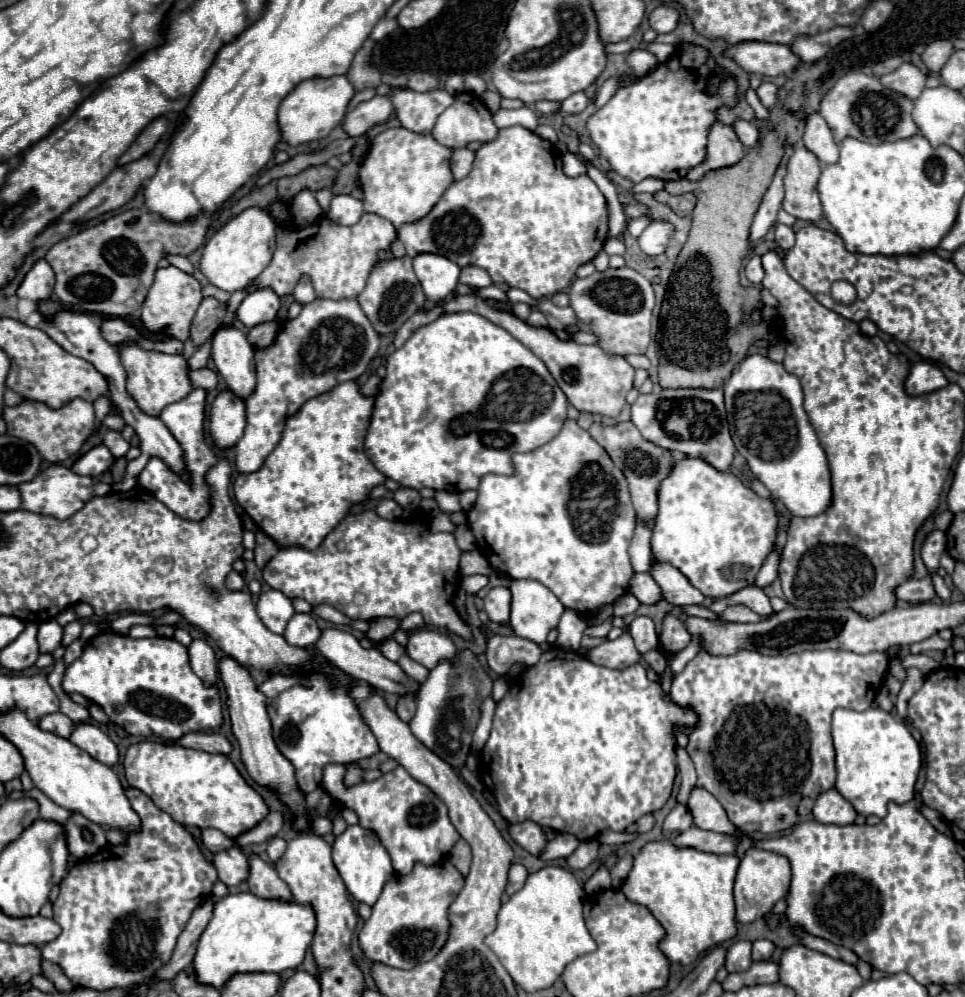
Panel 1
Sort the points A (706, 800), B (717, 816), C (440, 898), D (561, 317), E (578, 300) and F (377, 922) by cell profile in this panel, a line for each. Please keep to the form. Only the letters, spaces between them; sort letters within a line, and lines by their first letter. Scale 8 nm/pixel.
A B
C F
D
E

